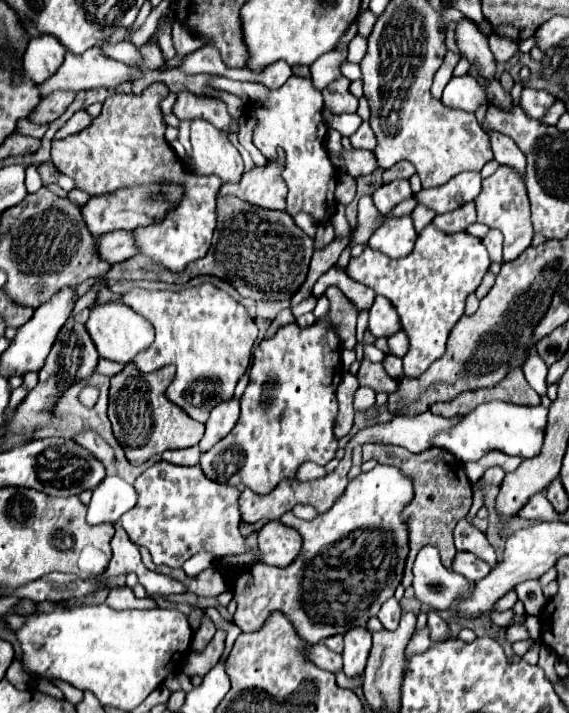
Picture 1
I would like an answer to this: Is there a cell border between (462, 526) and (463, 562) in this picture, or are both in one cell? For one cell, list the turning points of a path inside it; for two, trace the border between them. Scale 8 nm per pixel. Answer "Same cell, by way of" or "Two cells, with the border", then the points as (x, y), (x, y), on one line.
Two cells, with the border (457, 551), (473, 552), (476, 556), (479, 556), (482, 560), (484, 560), (484, 562), (488, 564), (488, 566), (491, 569)

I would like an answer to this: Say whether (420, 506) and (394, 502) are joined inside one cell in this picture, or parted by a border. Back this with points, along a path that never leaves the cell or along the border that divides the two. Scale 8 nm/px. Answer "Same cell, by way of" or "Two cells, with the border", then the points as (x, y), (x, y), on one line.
Two cells, with the border (384, 464), (397, 466), (404, 473), (404, 476), (413, 482), (414, 497), (408, 505), (405, 505), (401, 513), (402, 520), (408, 531), (408, 545)

